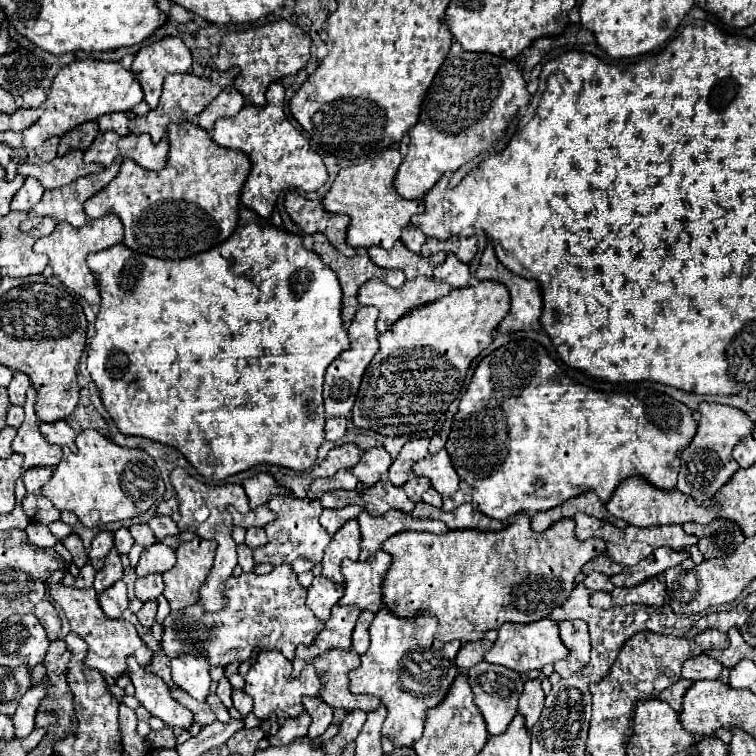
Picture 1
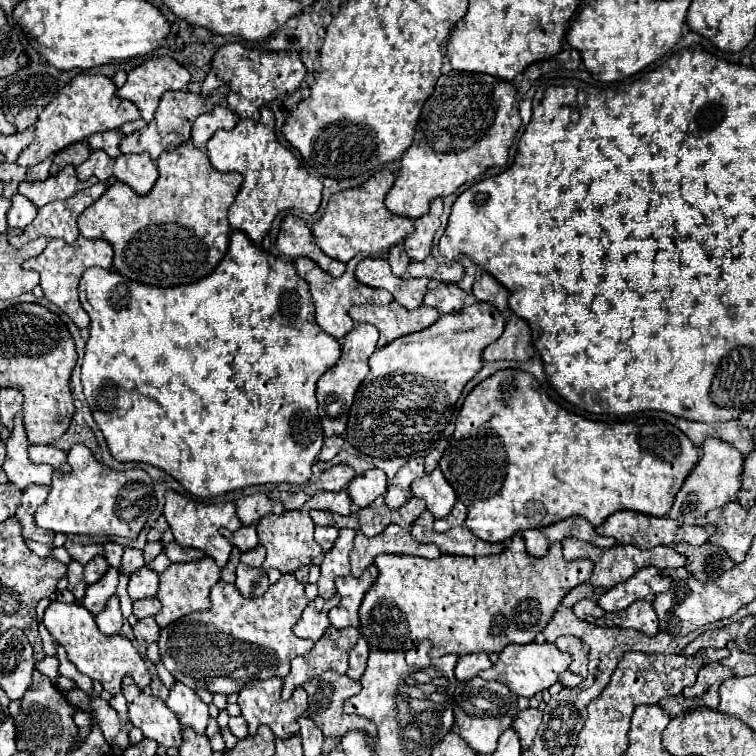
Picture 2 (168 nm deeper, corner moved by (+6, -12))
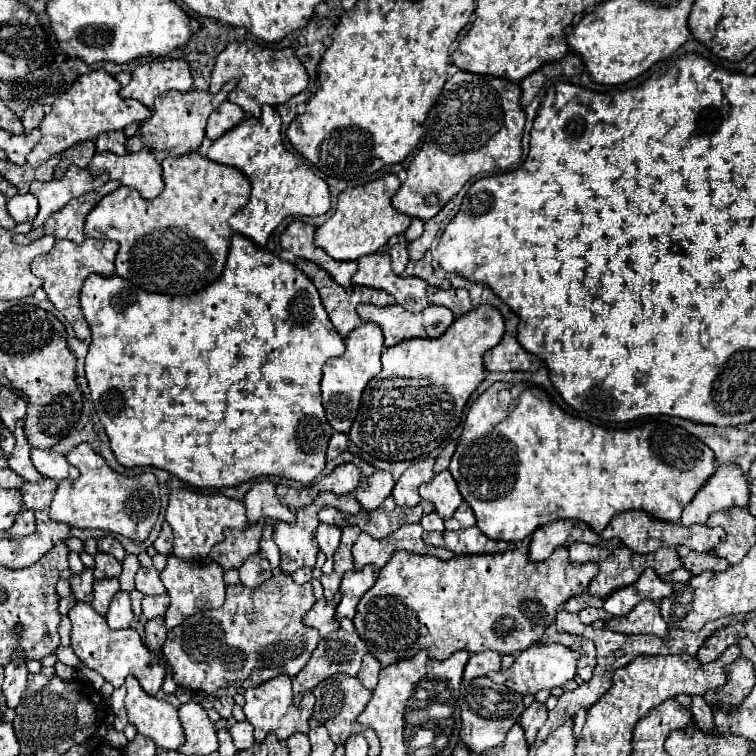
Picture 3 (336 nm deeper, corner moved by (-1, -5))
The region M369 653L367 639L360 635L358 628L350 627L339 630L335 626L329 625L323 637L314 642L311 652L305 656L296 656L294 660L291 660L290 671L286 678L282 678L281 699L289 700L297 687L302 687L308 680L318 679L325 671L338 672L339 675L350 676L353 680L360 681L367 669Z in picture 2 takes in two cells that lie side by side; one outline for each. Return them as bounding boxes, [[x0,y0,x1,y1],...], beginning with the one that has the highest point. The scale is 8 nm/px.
[[282,625,360,700],[346,635,370,681]]

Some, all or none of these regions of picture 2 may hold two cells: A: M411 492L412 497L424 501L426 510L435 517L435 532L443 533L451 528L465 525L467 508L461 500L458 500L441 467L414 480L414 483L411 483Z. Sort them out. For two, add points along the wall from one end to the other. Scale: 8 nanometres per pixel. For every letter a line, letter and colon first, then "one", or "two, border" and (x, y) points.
A: two, border (457, 498), (450, 510), (444, 516), (436, 519)

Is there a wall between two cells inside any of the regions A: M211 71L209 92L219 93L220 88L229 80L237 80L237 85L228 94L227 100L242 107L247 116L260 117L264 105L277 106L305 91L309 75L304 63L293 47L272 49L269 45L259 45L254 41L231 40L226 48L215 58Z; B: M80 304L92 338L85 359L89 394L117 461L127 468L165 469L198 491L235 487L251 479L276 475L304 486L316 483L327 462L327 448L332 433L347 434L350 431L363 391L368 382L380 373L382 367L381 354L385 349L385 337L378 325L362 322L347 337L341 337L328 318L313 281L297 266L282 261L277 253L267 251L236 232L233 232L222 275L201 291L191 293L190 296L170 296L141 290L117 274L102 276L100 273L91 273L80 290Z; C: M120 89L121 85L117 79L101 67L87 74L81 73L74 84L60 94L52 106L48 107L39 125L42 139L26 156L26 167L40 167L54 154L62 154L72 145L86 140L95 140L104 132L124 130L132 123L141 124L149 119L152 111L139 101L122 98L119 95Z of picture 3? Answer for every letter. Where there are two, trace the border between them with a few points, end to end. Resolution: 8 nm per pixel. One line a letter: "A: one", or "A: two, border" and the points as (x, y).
A: one
B: two, border (345, 338), (344, 351), (330, 357), (321, 368), (321, 401), (327, 422), (335, 431)
C: one

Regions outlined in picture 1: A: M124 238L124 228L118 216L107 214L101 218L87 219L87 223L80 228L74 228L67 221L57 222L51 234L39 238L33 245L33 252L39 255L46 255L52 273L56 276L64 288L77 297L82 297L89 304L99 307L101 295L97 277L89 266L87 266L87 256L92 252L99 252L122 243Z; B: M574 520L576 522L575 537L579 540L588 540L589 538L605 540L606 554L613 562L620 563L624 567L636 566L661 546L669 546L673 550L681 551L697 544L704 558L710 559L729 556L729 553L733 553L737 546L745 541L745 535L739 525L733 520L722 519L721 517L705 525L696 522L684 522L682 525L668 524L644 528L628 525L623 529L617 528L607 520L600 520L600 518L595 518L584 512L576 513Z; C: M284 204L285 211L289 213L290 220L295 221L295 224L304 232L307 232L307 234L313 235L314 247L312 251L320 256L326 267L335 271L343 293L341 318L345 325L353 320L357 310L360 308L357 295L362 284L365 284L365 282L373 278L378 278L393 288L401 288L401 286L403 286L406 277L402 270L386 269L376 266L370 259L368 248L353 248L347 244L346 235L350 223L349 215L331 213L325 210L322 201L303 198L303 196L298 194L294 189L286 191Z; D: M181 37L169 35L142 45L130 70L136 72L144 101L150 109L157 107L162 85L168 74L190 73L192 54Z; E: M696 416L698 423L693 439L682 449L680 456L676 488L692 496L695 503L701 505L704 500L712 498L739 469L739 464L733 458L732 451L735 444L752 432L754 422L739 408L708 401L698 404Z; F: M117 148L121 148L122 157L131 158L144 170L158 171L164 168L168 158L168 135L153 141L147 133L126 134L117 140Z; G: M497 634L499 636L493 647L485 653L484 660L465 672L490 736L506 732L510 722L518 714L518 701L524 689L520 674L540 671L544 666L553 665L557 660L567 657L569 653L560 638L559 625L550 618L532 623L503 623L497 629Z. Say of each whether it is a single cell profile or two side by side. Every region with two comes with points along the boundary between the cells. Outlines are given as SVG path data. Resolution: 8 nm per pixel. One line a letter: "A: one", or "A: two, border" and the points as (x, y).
A: one
B: two, border (682, 525), (681, 527), (684, 531), (692, 533), (697, 538), (697, 543)
C: two, border (312, 234), (316, 231), (321, 231), (342, 254), (347, 256), (352, 256), (356, 248)
D: one
E: one
F: one
G: two, border (484, 659), (491, 663), (504, 665), (520, 673)

